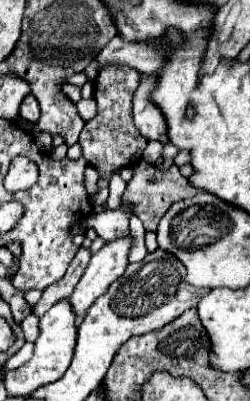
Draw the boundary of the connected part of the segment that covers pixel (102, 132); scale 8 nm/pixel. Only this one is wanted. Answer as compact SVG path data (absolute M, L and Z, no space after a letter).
M109 66L109 70L103 70L101 78L95 80L93 98L97 102L97 116L85 122L79 136L79 144L83 148L83 158L99 170L101 178L109 178L113 172L141 162L147 140L137 134L131 114L131 100L139 82L141 76L135 70L121 70L119 66Z

